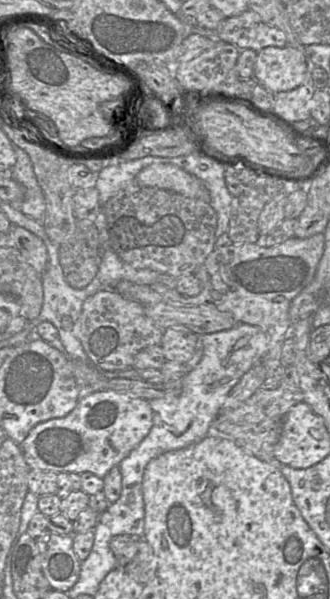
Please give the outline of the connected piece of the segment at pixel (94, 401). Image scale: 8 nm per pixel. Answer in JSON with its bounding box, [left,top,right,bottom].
[20,389,153,479]

